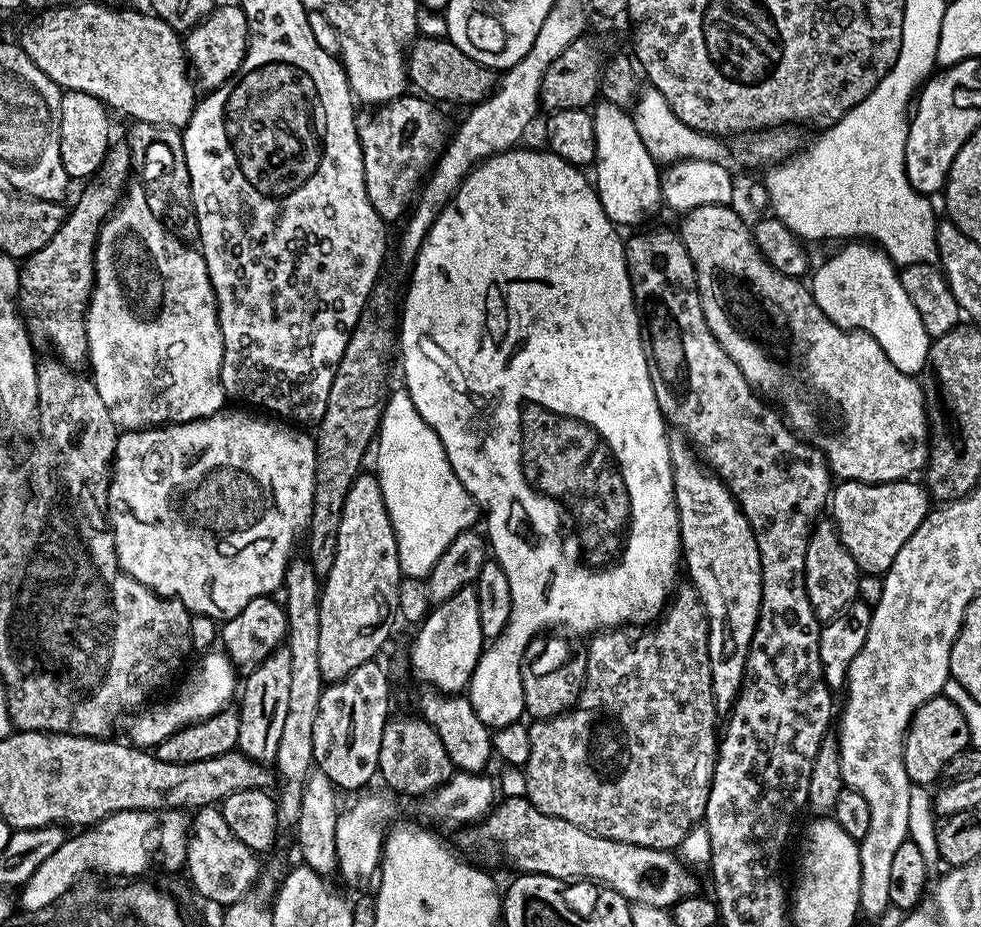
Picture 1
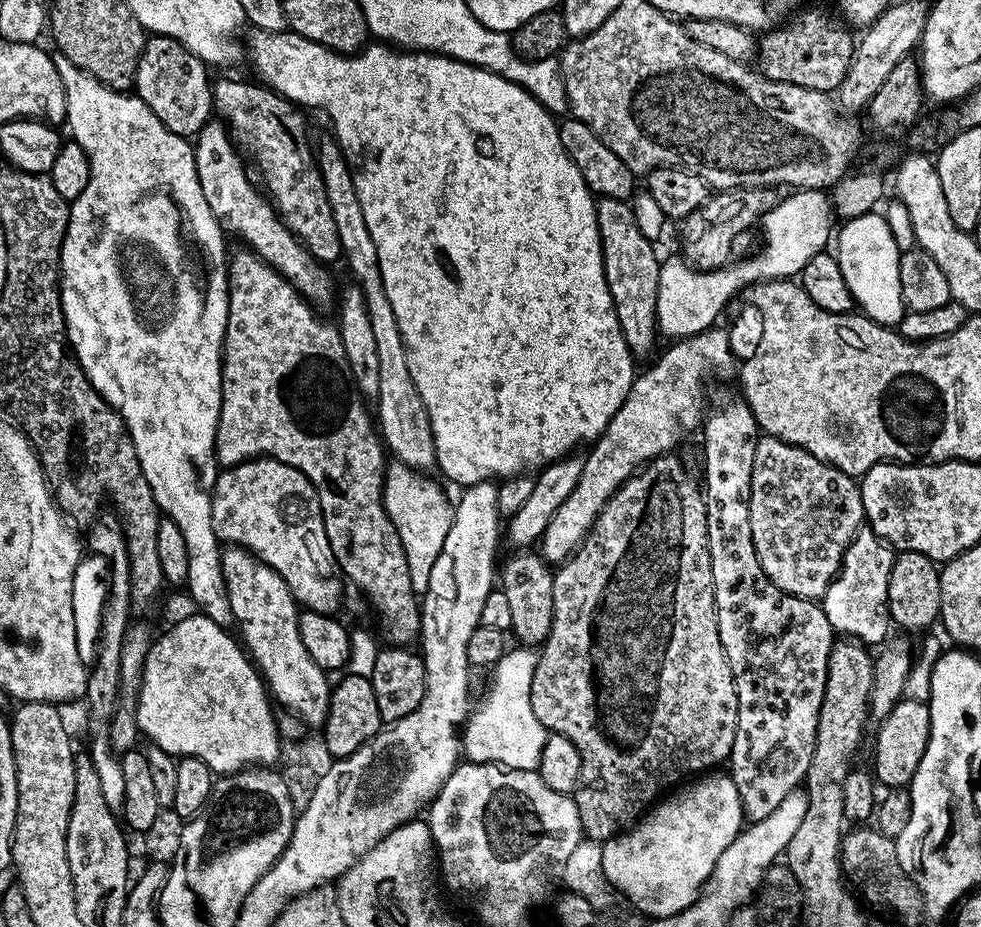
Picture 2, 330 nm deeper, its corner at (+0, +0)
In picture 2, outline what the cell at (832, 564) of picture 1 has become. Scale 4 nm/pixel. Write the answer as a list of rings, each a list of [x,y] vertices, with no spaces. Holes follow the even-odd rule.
[[[764,434],[754,450],[752,493],[748,503],[750,534],[762,570],[781,592],[803,600],[819,601],[831,586],[844,562],[844,555],[865,523],[859,483],[833,464],[814,458],[805,448]]]

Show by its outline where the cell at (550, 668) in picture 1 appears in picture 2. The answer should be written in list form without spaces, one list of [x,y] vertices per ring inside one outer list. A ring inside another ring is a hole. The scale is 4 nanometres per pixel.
[[[520,550],[508,561],[503,561],[498,572],[498,580],[502,583],[502,591],[506,594],[506,602],[510,602],[510,632],[517,636],[524,646],[543,645],[544,639],[552,629],[552,607],[554,606],[553,569],[549,567],[543,556],[532,550]]]

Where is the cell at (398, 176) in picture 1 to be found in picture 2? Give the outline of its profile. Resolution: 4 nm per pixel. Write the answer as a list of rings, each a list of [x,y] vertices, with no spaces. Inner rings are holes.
[[[217,79],[212,86],[215,111],[224,115],[223,123],[237,149],[244,154],[249,152],[256,159],[260,176],[264,179],[263,191],[288,231],[296,235],[315,260],[332,266],[335,260],[341,259],[342,242],[338,240],[334,210],[330,210],[330,198],[326,198],[313,145],[311,148],[307,144],[308,132],[304,129],[304,116],[300,113],[303,111],[279,92],[256,84],[247,84],[244,80]]]

